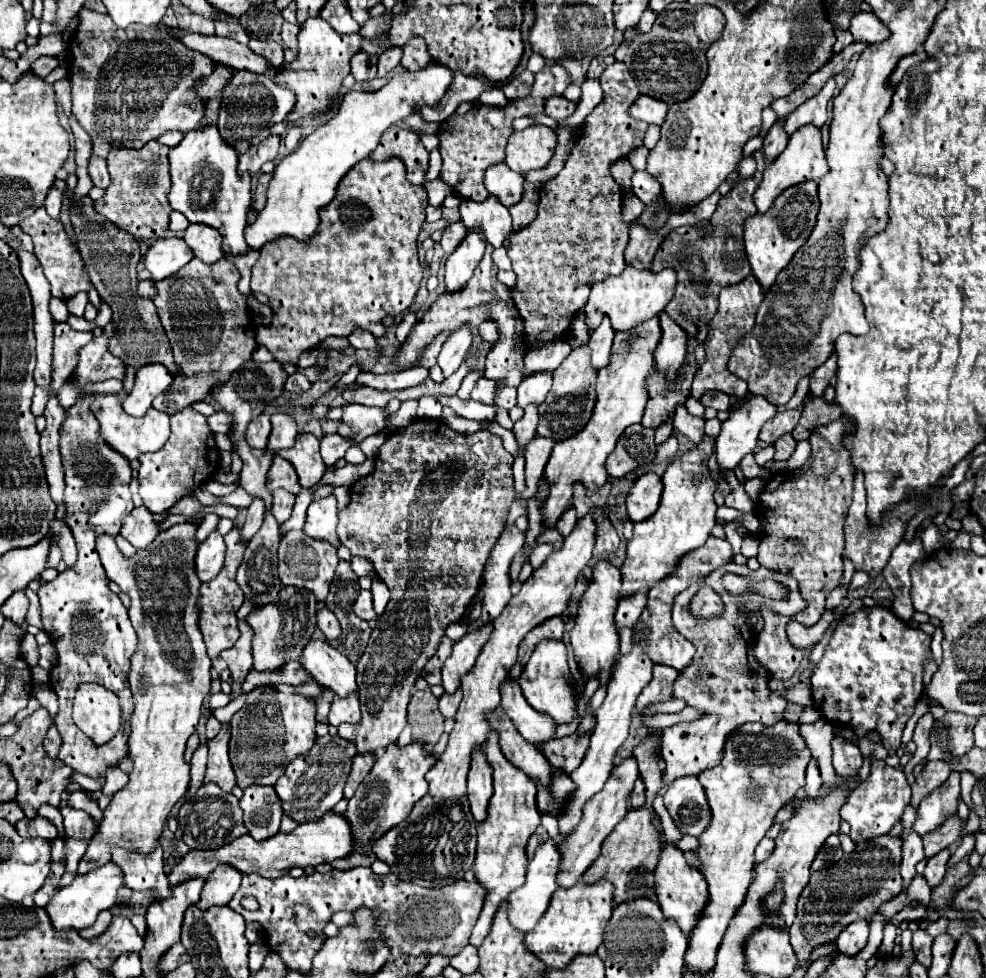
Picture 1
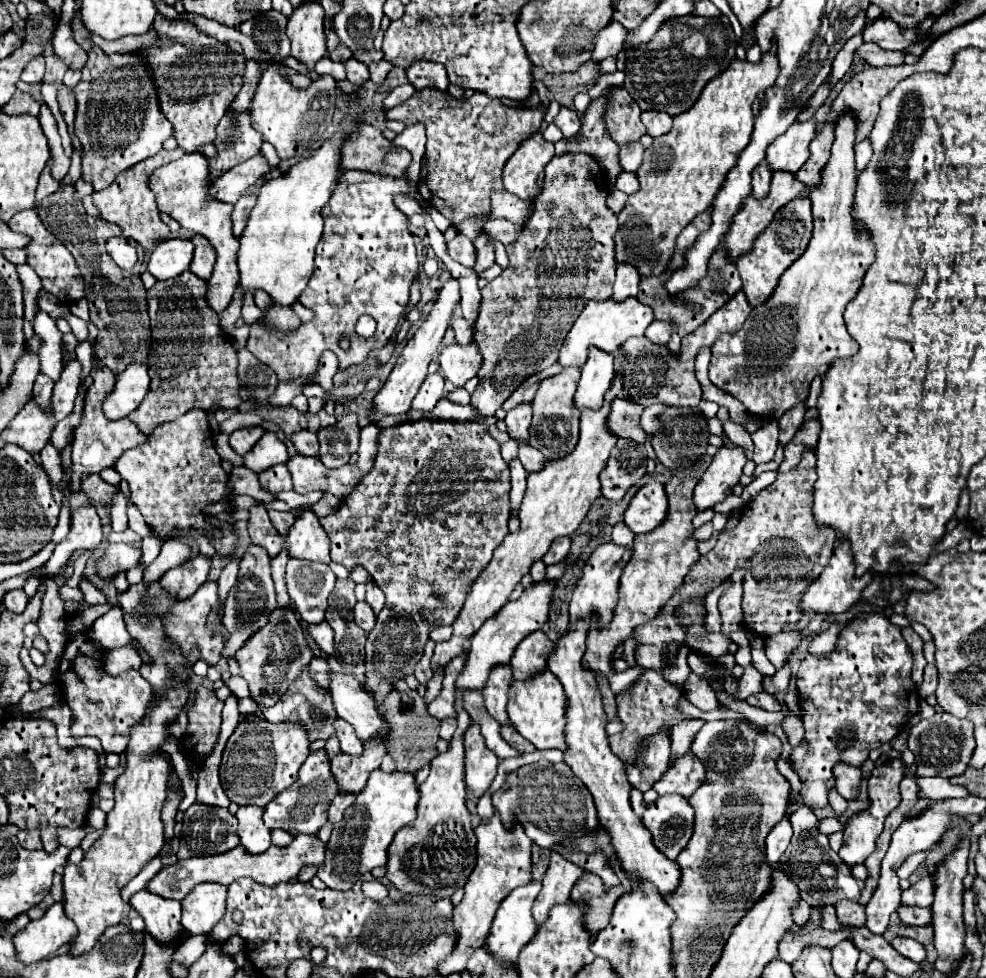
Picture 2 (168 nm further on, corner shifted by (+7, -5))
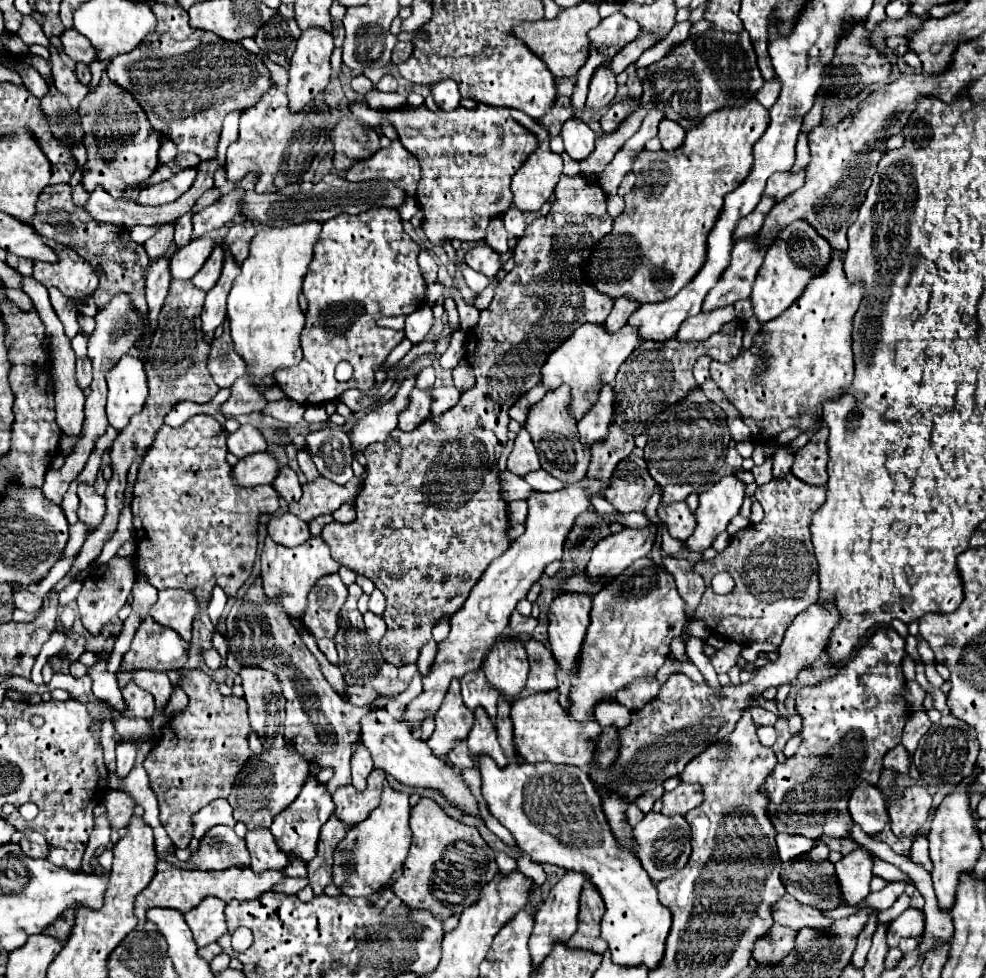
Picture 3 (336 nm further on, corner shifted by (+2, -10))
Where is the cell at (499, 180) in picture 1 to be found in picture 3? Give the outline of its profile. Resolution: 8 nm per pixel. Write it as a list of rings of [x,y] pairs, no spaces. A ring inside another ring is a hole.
[[[545,204],[541,212],[521,212],[521,210],[509,208],[509,210],[503,214],[503,224],[505,224],[505,228],[507,228],[507,232],[509,232],[511,236],[521,238],[523,232],[525,232],[525,228],[527,228],[535,218],[545,216],[547,212],[549,212],[549,204]]]

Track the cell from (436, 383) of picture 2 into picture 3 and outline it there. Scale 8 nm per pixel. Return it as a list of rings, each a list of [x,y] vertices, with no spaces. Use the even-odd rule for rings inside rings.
[[[417,390],[409,392],[409,406],[399,414],[399,430],[411,432],[415,430],[425,418],[431,414],[431,390]]]

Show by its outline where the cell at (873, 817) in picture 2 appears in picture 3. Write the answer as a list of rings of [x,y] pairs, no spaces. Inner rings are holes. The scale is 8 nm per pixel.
[[[859,848],[843,856],[835,864],[835,874],[845,906],[857,906],[869,894],[869,882],[873,878],[873,860],[867,850]]]

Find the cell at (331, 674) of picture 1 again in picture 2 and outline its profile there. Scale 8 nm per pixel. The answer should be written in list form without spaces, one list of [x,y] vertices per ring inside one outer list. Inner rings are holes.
[[[342,673],[328,675],[330,675],[328,691],[332,695],[338,717],[348,721],[362,741],[368,741],[376,735],[380,739],[386,739],[390,727],[384,719],[380,719],[380,713],[376,711],[372,697],[364,695],[360,683],[352,675]]]

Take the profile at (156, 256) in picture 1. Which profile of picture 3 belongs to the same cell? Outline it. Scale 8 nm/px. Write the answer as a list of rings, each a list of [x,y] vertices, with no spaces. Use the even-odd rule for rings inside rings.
[[[201,236],[201,238],[191,240],[183,250],[173,254],[171,276],[183,278],[183,280],[193,278],[203,268],[203,264],[207,262],[207,258],[211,256],[215,246],[217,246],[217,242],[209,236]]]

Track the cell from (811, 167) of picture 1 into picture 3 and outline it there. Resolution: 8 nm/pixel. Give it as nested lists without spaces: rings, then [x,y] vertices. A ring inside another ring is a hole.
[[[743,240],[733,246],[731,262],[721,274],[715,288],[711,288],[709,296],[703,302],[703,312],[711,312],[729,304],[735,304],[737,300],[745,300],[751,296],[753,280],[763,264],[765,250],[757,248],[755,240]]]

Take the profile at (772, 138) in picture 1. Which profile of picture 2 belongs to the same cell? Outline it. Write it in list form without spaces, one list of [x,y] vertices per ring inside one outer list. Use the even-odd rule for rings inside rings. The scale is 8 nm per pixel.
[[[764,159],[760,167],[756,167],[756,171],[752,173],[752,195],[756,195],[756,199],[764,199],[764,195],[768,193],[770,177],[772,177],[772,171]]]

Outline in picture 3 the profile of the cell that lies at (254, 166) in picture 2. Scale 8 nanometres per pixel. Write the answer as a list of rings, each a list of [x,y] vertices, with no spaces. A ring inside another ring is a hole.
[[[237,188],[231,194],[221,196],[221,200],[211,204],[203,212],[195,214],[193,216],[193,234],[191,234],[191,238],[203,236],[211,230],[217,230],[217,228],[233,222],[233,218],[239,214],[239,198],[241,196],[243,196],[243,190]]]

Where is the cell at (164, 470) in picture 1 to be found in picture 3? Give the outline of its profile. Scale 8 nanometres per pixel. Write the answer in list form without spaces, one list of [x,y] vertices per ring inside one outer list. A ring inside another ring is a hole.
[[[199,414],[189,418],[183,426],[179,428],[171,428],[171,426],[161,426],[161,430],[155,436],[153,448],[151,452],[145,456],[139,474],[137,474],[137,482],[135,482],[135,498],[133,498],[133,528],[135,528],[135,554],[133,554],[133,562],[135,562],[135,574],[137,578],[143,576],[151,586],[155,586],[157,590],[165,590],[165,588],[183,588],[187,592],[193,592],[197,602],[199,602],[199,612],[205,612],[209,600],[211,600],[211,592],[215,586],[221,586],[223,592],[227,594],[227,598],[235,598],[235,594],[239,592],[239,588],[247,582],[247,578],[253,572],[253,562],[257,556],[257,528],[259,528],[259,516],[261,514],[273,514],[279,508],[279,494],[275,492],[273,486],[257,486],[257,488],[233,488],[233,480],[229,480],[229,464],[225,462],[225,438],[227,432],[223,430],[223,426],[207,414]]]

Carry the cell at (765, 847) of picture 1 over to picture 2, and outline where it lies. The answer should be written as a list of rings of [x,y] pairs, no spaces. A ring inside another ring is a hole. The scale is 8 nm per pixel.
[[[782,819],[780,823],[776,823],[776,827],[768,833],[766,837],[766,859],[770,863],[776,863],[782,853],[786,851],[788,843],[790,843],[790,837],[792,837],[792,825],[788,819]]]

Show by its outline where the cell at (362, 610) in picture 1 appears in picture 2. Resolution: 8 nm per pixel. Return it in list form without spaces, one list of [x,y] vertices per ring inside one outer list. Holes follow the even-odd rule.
[[[358,603],[356,609],[354,609],[354,621],[364,629],[364,631],[370,631],[374,627],[374,621],[376,621],[376,615],[374,611],[368,607],[368,603]]]

